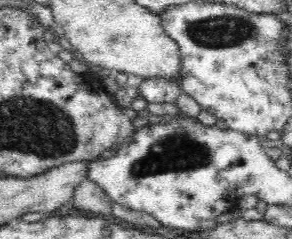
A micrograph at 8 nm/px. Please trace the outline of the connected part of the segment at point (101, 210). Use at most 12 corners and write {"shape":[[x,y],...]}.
{"shape":[[86,178],[76,186],[76,209],[101,216],[112,213],[112,198]]}

